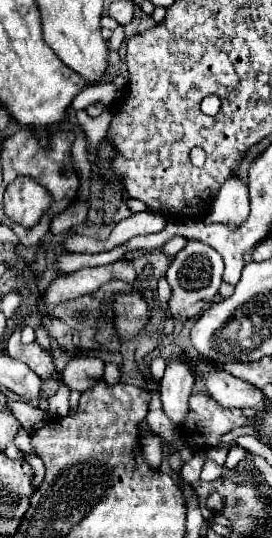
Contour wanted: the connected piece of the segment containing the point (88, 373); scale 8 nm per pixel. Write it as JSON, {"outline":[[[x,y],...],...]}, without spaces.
{"outline":[[[74,356],[64,372],[62,372],[62,382],[70,390],[84,392],[88,390],[104,372],[104,362],[96,356]]]}

